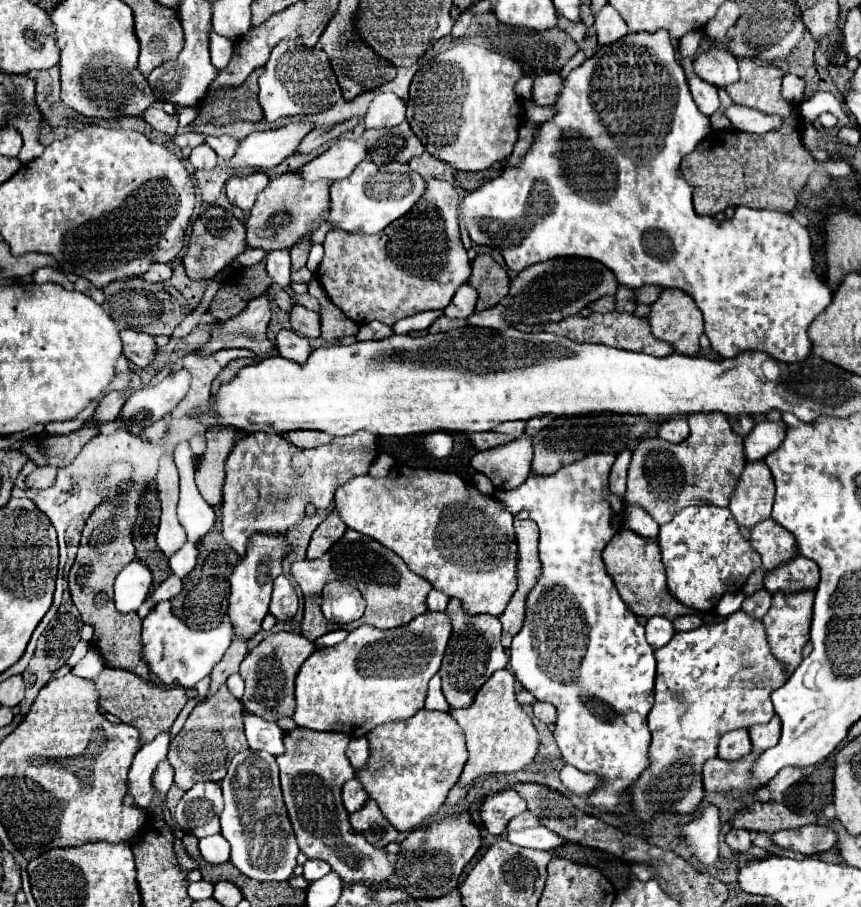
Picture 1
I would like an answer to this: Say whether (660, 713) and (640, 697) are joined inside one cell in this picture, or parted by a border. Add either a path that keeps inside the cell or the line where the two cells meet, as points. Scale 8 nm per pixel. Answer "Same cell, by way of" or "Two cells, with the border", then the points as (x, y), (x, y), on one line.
Two cells, with the border (650, 767), (649, 748), (651, 733), (648, 727), (647, 716), (655, 701), (654, 687), (657, 669), (656, 656), (654, 655), (655, 650)

